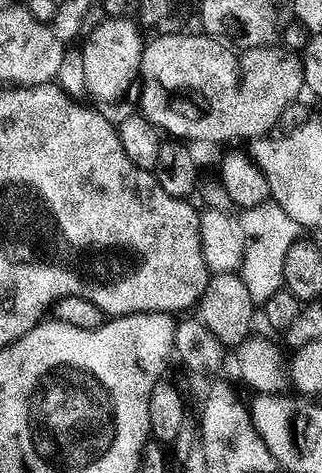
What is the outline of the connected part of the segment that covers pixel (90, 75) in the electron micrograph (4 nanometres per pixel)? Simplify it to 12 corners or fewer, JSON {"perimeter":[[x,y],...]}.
{"perimeter":[[106,18],[85,37],[89,99],[110,104],[139,79],[143,29]]}

